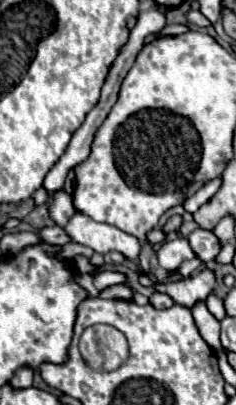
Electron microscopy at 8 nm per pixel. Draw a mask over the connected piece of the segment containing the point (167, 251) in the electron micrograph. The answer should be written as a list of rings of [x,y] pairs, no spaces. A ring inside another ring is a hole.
[[[181,237],[181,239],[173,239],[173,241],[163,243],[163,247],[159,249],[157,257],[159,257],[159,265],[161,265],[163,269],[175,271],[185,259],[195,259],[197,255],[193,253],[189,241]]]

